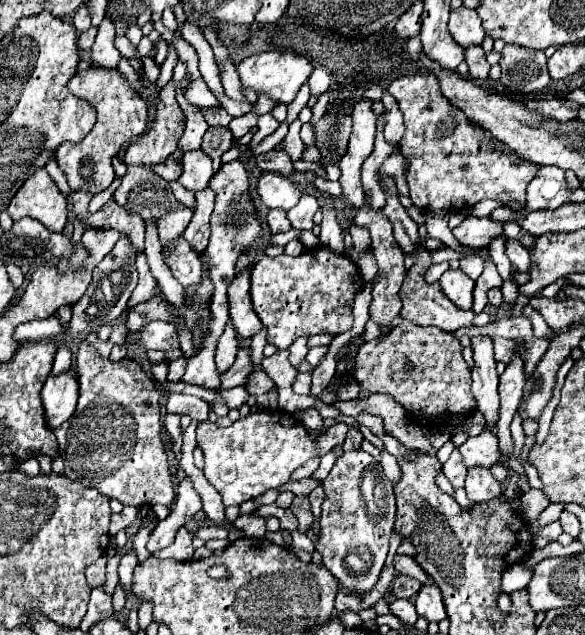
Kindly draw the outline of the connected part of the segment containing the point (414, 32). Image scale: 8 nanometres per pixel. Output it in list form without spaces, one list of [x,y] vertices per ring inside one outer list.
[[[414,2],[414,6],[410,6],[410,10],[406,14],[402,14],[400,20],[396,22],[394,38],[410,40],[410,38],[418,36],[420,26],[422,26],[422,2]]]

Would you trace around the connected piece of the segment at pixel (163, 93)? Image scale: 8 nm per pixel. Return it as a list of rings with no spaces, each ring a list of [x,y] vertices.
[[[168,82],[160,90],[160,102],[156,106],[156,120],[152,128],[142,134],[136,142],[126,148],[124,164],[126,166],[152,166],[162,164],[176,148],[184,132],[184,114],[174,96],[176,84]]]

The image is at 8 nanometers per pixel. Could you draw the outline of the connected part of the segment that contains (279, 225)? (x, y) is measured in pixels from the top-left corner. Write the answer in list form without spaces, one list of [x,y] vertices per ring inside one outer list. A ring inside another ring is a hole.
[[[270,210],[268,212],[268,224],[272,228],[272,234],[278,234],[278,232],[288,232],[292,226],[290,226],[290,220],[286,218],[286,212],[282,210]]]

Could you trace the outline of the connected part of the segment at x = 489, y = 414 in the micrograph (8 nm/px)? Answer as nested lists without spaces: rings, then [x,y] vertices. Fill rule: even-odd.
[[[488,336],[472,338],[474,350],[474,370],[472,370],[472,394],[476,398],[476,410],[486,418],[486,428],[496,436],[496,422],[500,418],[500,398],[498,398],[498,374],[496,360],[492,352],[492,340]]]

